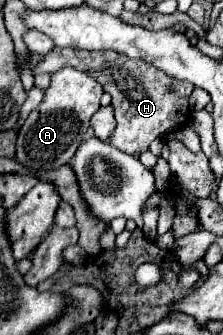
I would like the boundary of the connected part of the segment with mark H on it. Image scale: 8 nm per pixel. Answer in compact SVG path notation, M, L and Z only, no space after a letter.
M53 48L45 56L39 56L35 52L29 52L27 58L17 56L19 72L23 68L29 68L29 70L33 70L33 74L41 74L41 72L53 74L53 72L57 72L63 66L71 66L75 70L87 72L89 76L93 76L103 86L105 92L111 94L111 98L113 98L111 106L115 110L115 120L117 120L117 130L111 136L111 144L115 148L127 152L127 154L141 154L141 152L145 152L149 148L149 144L157 136L163 136L169 128L177 128L177 126L183 126L187 122L187 98L193 92L193 84L177 82L171 76L167 76L163 70L159 70L159 68L155 68L155 66L143 62L143 60L133 60L133 58L127 58L125 54L111 52L111 50L109 52L87 52L87 50L75 50L75 48Z

